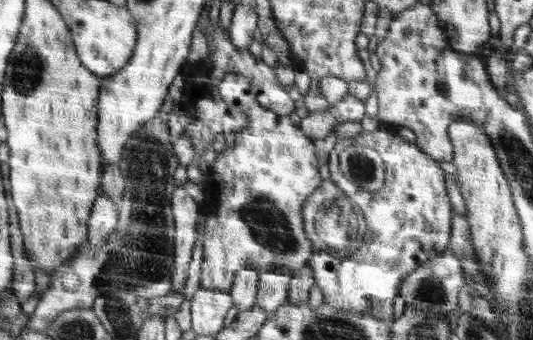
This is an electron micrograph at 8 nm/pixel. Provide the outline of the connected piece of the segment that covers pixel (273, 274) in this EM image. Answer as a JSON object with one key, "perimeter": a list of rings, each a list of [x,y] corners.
{"perimeter":[[[282,268],[259,275],[256,304],[262,307],[268,317],[273,316],[274,312],[288,300],[292,275],[288,269]]]}

